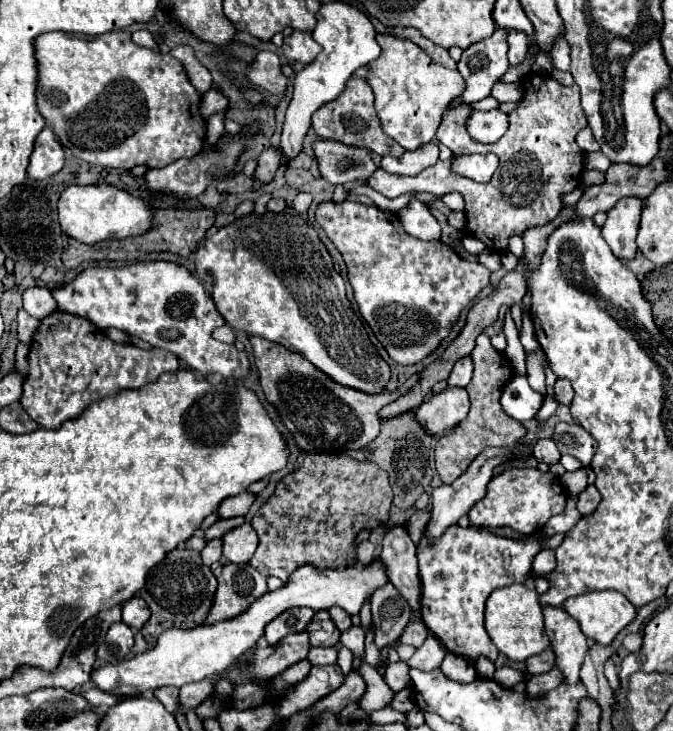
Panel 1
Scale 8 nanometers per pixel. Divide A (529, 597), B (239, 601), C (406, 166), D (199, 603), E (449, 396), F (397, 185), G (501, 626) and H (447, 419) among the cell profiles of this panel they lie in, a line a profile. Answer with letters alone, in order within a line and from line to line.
A G
B
C
D
E H
F

